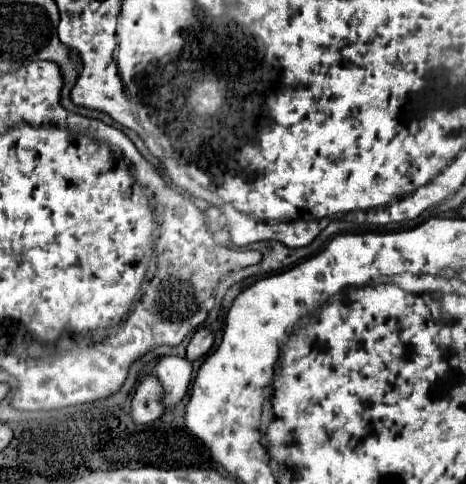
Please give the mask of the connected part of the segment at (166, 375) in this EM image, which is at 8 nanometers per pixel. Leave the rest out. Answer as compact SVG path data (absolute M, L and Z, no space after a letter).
M164 356L156 364L156 374L164 386L164 406L174 406L188 392L192 364L180 356Z

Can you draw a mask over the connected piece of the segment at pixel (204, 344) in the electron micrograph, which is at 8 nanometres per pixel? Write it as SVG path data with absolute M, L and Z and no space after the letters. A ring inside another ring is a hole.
M208 326L198 328L194 332L194 336L190 338L190 344L186 348L186 358L192 362L192 360L204 356L212 348L212 344L214 344L214 332L212 332L212 328L208 328Z

